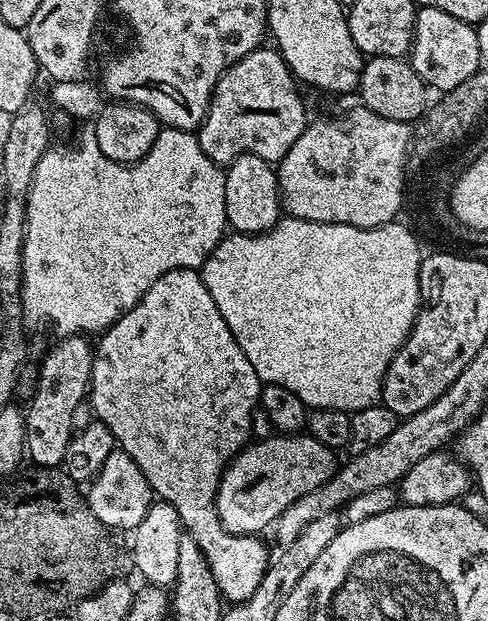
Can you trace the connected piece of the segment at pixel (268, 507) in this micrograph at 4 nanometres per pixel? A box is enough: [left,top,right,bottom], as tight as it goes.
[216,433,338,535]

